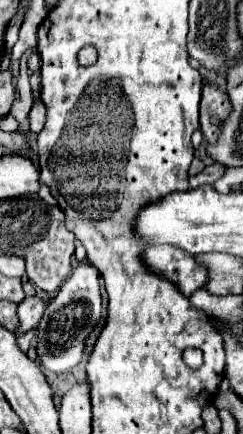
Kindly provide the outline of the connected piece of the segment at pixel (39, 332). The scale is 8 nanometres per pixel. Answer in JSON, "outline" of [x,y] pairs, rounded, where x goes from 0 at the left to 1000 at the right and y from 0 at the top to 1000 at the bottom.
{"outline":[[[321,606],[296,634],[255,652],[230,684],[189,707],[189,721],[148,758],[148,804],[156,804],[156,836],[206,855],[288,855],[337,827],[337,804],[354,776],[412,740],[420,717],[420,684],[412,684],[412,629],[370,606]]]}

